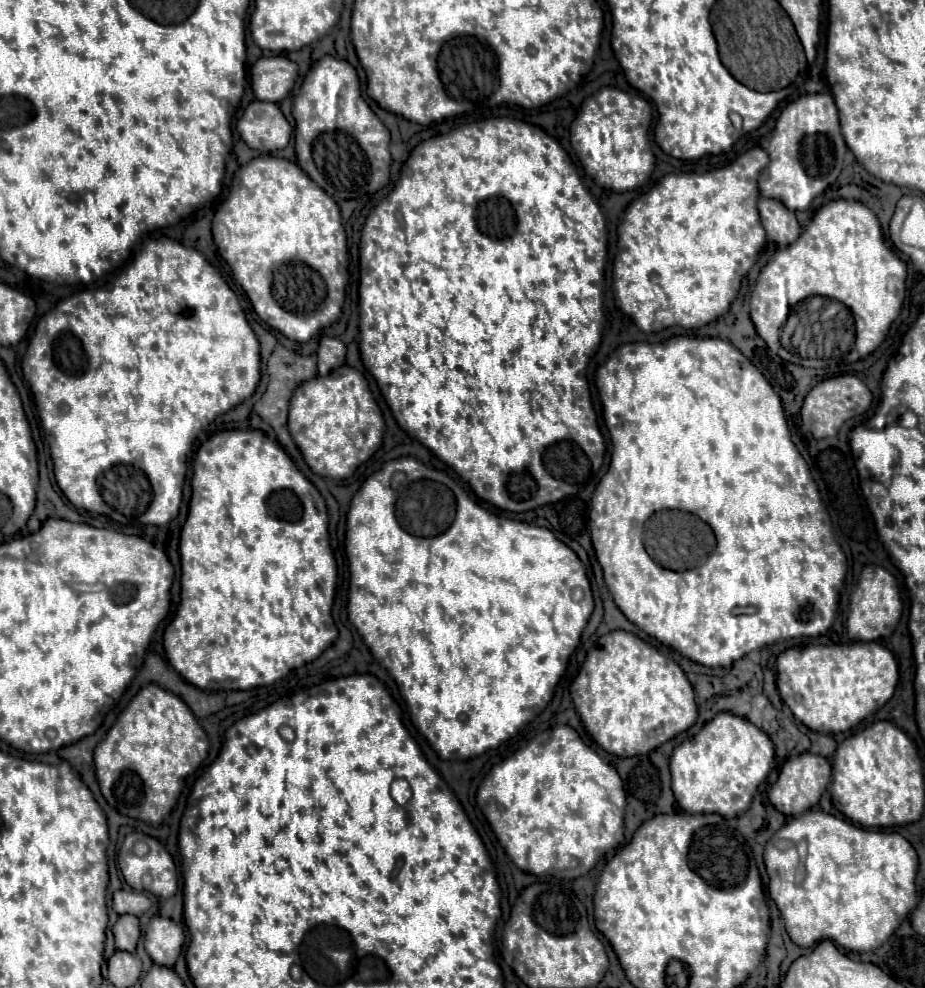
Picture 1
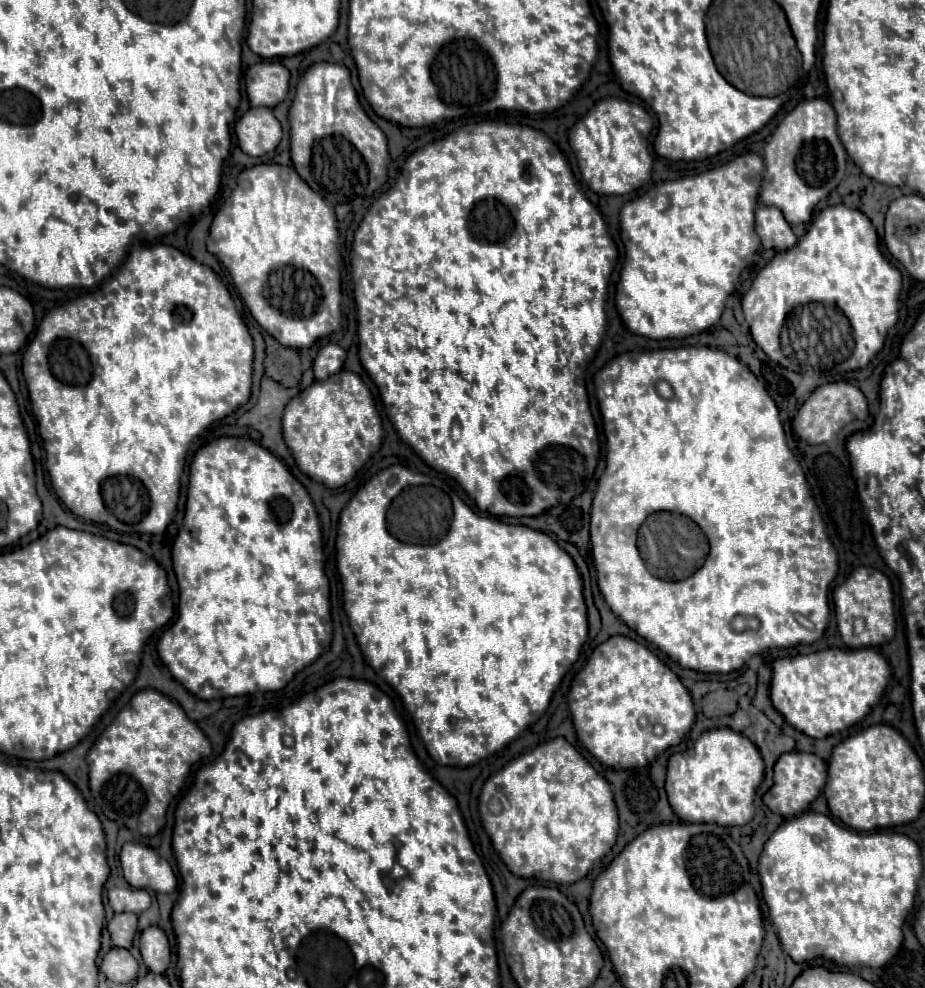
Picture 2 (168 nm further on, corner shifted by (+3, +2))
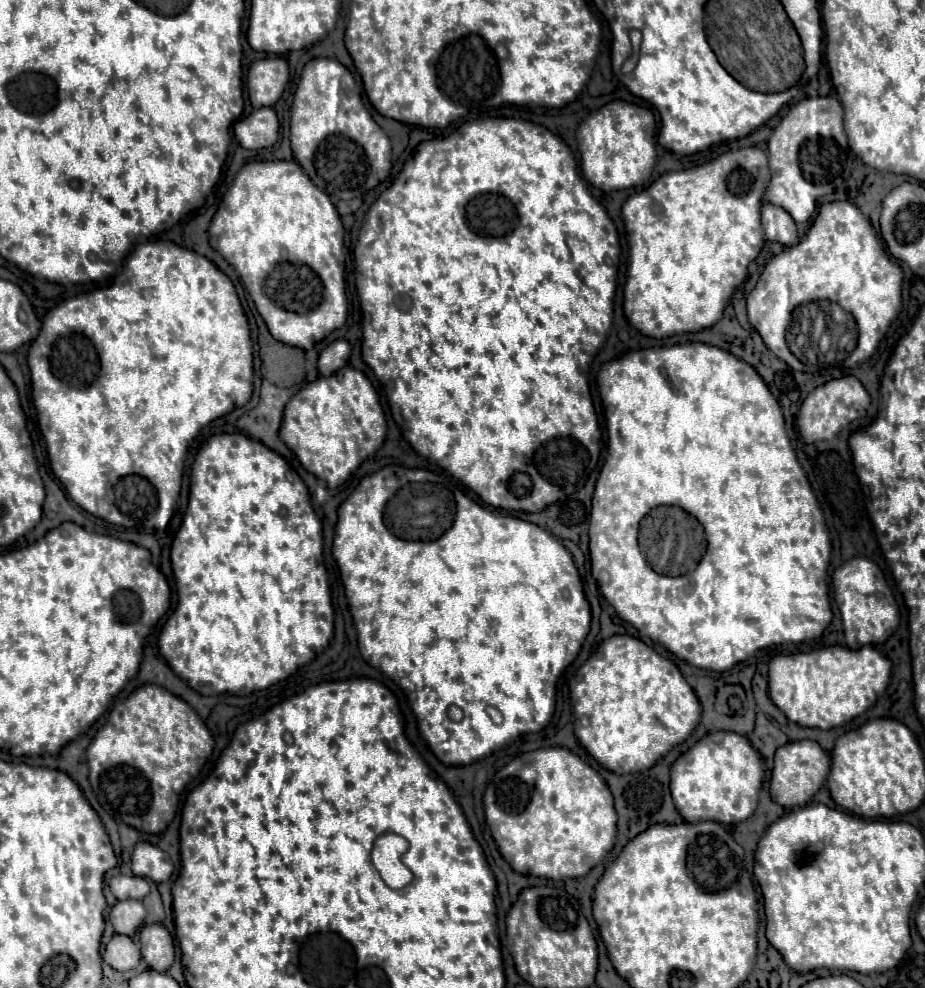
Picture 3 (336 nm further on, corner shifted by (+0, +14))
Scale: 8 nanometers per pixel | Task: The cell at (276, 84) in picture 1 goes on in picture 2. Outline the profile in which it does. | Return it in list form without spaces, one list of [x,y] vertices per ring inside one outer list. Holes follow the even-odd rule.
[[[258,62],[246,72],[246,92],[252,106],[278,106],[288,94],[290,72],[280,62]]]

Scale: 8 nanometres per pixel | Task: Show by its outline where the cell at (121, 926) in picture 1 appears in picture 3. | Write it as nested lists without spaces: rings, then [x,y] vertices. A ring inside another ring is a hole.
[[[121,900],[121,902],[117,902],[111,910],[109,920],[115,926],[117,934],[133,936],[145,920],[143,902],[141,900]]]

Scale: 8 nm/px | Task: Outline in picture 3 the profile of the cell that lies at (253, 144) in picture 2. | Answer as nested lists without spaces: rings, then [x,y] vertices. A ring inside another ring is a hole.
[[[273,108],[253,110],[247,118],[239,120],[233,128],[237,142],[247,150],[269,148],[277,142],[279,120]]]

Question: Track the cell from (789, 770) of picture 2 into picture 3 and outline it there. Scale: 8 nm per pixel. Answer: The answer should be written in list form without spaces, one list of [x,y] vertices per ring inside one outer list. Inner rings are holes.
[[[799,740],[799,742],[787,742],[775,752],[775,766],[773,766],[773,778],[771,778],[771,796],[777,804],[783,808],[795,808],[805,806],[817,790],[823,786],[827,774],[829,774],[829,754],[813,740]]]

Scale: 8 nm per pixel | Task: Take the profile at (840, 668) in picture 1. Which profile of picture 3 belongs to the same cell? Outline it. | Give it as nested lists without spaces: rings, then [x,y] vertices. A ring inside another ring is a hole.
[[[829,646],[807,654],[775,656],[769,662],[769,696],[775,706],[795,724],[829,730],[851,722],[855,716],[871,708],[879,694],[885,692],[891,674],[891,660],[873,646],[849,650],[845,646]]]

